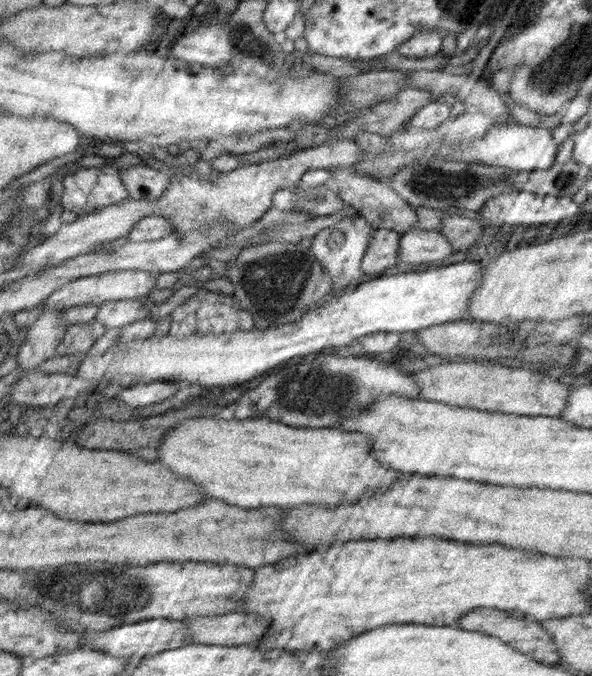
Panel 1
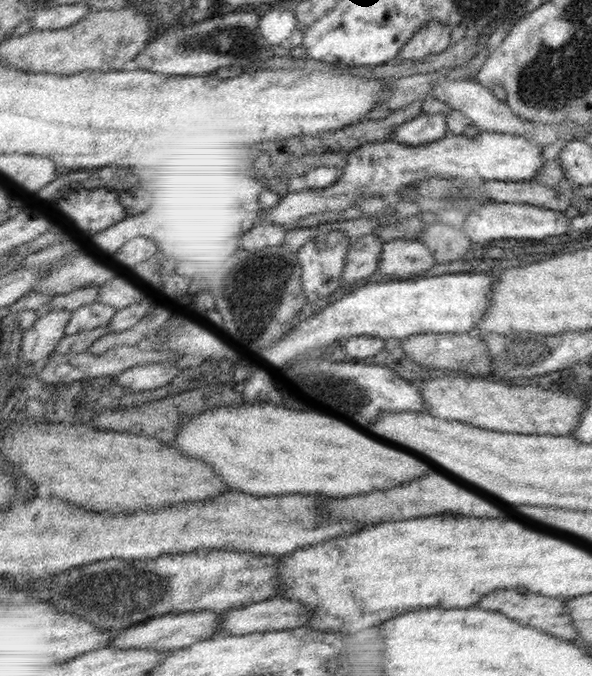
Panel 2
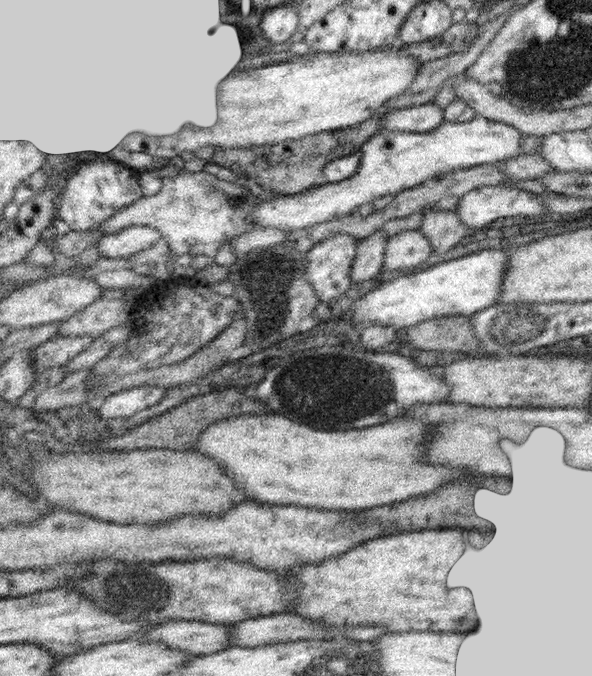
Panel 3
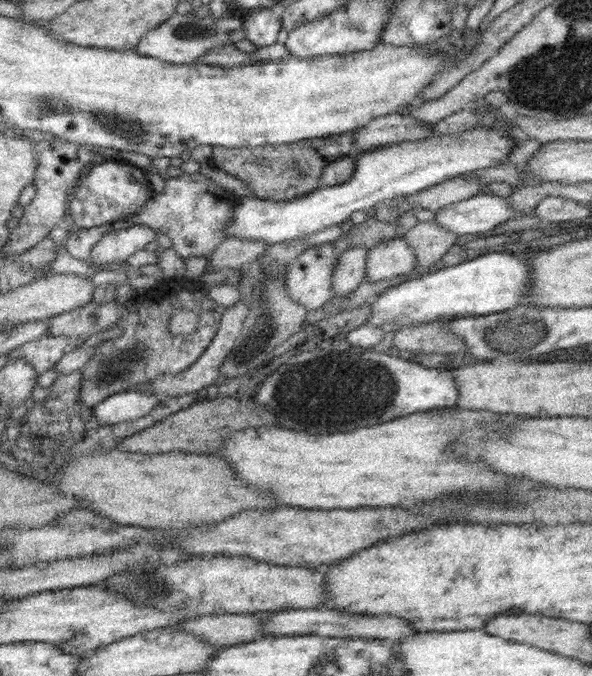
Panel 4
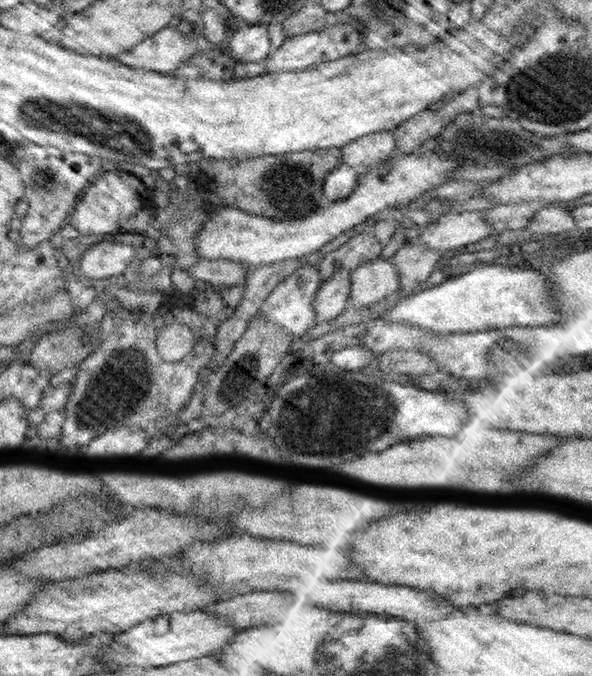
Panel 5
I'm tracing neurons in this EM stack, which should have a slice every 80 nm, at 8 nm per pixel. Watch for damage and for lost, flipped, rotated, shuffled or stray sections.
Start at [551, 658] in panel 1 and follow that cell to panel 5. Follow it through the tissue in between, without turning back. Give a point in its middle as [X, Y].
[591, 617]

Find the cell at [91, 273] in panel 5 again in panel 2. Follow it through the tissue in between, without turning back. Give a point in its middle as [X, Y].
[138, 251]

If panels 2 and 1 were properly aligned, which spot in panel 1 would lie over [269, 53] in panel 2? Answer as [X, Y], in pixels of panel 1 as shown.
[269, 47]

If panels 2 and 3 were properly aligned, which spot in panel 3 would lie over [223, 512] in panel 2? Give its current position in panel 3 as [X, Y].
[220, 521]

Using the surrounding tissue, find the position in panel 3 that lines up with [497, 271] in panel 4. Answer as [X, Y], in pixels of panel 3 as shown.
[493, 265]

